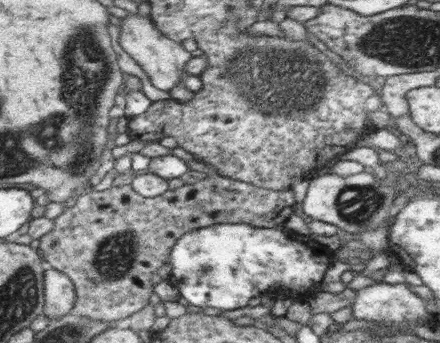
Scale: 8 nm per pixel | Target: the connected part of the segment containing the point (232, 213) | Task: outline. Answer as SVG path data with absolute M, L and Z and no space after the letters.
M212 173L205 178L168 190L161 196L144 197L133 188L132 184L122 187L111 186L102 191L91 191L78 196L76 201L69 205L55 220L58 227L58 239L52 243L50 232L38 239L38 249L42 257L52 269L62 271L70 277L76 289L76 303L70 309L70 314L81 320L118 321L126 319L140 311L150 303L150 295L154 293L152 277L164 269L170 261L170 252L179 239L192 230L198 230L212 224L232 222L249 222L250 225L274 228L282 223L291 213L294 213L296 193L293 189L268 189L248 183L244 180L226 177Z

